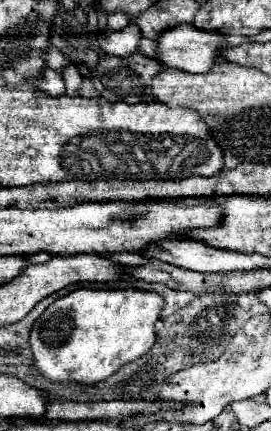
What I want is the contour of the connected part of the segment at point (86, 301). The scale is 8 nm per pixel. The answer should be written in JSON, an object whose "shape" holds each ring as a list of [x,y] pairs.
{"shape":[[[76,289],[60,299],[56,299],[34,323],[30,335],[30,347],[34,353],[34,363],[42,375],[50,381],[78,381],[78,383],[98,383],[122,365],[136,361],[146,355],[156,343],[156,321],[164,307],[164,297],[154,291],[142,289]]]}

